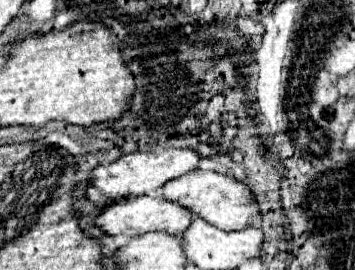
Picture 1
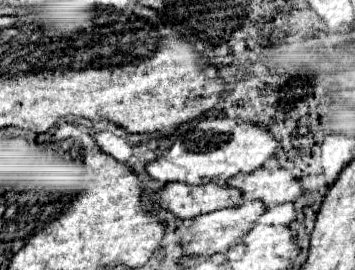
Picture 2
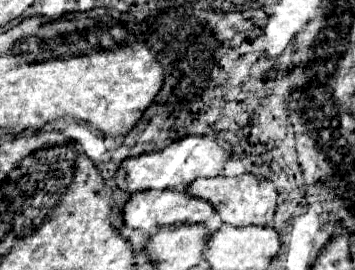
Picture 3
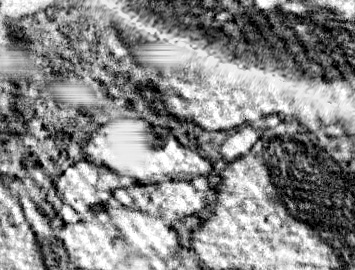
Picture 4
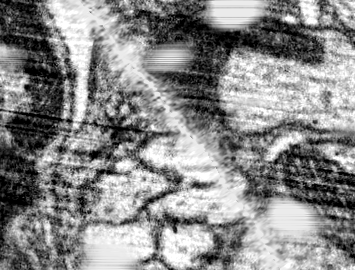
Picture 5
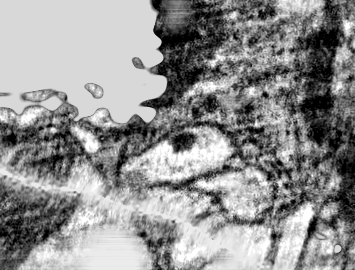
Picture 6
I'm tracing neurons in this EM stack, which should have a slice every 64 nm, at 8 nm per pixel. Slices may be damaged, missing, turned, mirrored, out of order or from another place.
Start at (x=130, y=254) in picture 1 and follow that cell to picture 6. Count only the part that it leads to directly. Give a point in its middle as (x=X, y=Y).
(x=192, y=246)

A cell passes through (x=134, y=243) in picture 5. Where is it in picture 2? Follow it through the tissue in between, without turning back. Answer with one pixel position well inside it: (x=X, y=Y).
(x=266, y=249)

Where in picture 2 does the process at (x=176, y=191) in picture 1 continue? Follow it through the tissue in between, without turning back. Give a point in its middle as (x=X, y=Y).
(x=274, y=185)

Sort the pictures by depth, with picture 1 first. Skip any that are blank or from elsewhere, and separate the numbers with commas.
1, 5, 3, 6, 4, 2

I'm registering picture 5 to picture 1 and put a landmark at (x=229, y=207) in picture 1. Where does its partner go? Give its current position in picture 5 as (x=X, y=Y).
(x=121, y=201)

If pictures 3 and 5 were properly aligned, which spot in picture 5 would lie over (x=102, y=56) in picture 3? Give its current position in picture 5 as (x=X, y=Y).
(x=256, y=62)

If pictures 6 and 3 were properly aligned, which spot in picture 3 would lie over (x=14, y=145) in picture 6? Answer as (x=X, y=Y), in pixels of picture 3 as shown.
(x=24, y=148)

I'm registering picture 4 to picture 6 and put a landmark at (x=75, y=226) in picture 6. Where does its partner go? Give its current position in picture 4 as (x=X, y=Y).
(x=282, y=219)

